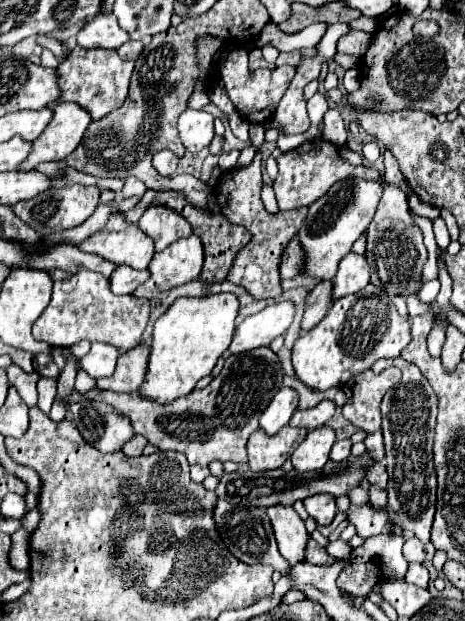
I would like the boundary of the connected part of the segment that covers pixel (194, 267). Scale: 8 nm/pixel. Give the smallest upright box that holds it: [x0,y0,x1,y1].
[133,236,203,298]

